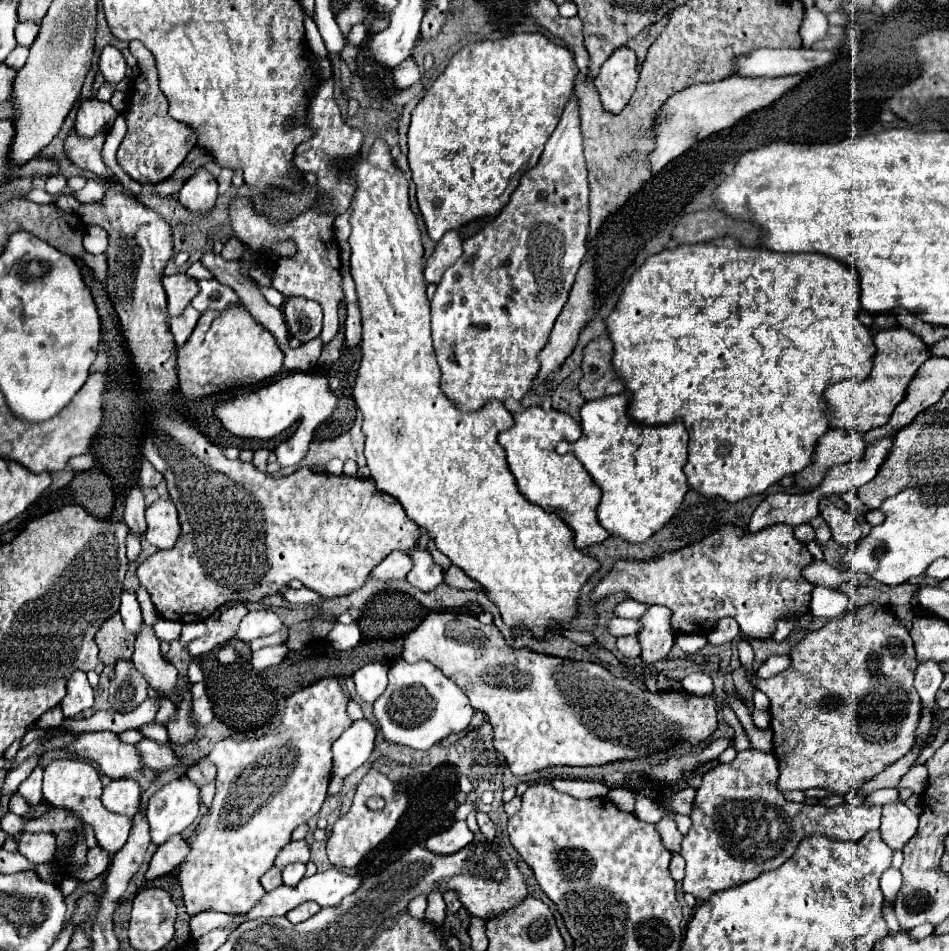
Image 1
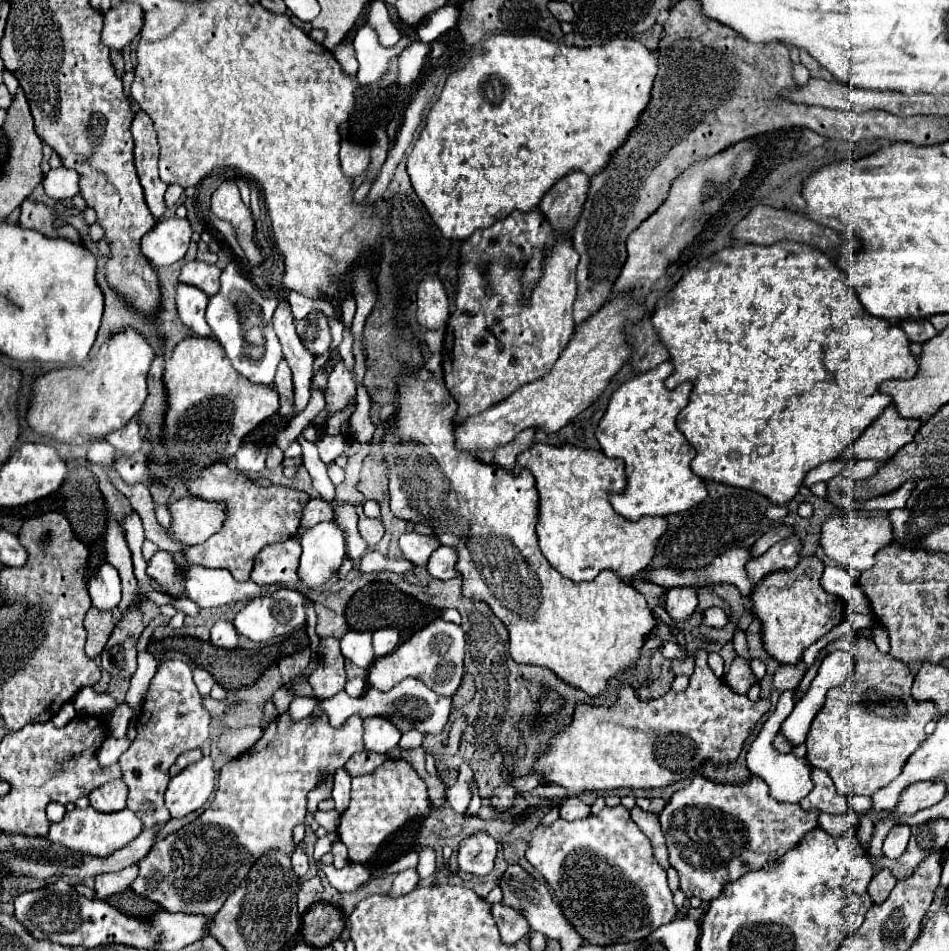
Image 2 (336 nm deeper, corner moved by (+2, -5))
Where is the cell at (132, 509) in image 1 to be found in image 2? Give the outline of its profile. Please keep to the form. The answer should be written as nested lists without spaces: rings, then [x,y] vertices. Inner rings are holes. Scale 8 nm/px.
[[[133,417],[125,429],[121,429],[119,433],[111,433],[111,437],[107,437],[107,441],[125,457],[131,457],[133,453],[137,453],[143,447],[143,433],[139,427],[139,419]]]

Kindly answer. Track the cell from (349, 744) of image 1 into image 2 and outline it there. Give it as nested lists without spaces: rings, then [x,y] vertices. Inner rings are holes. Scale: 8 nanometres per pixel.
[[[381,717],[365,719],[363,729],[365,729],[365,749],[371,753],[387,753],[401,739],[401,733],[395,729],[395,725]]]

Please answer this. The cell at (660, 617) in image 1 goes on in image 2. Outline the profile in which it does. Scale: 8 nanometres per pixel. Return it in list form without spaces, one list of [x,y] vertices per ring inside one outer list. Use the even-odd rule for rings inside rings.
[[[677,587],[667,591],[665,611],[673,621],[685,621],[697,607],[697,595],[693,587]]]

